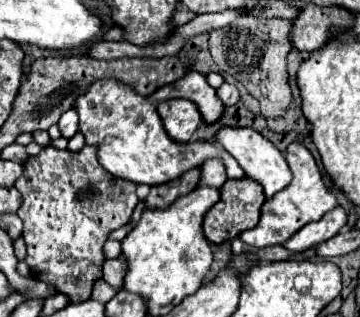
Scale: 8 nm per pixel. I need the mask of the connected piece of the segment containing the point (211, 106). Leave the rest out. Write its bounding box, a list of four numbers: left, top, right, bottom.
[149,71,225,123]

